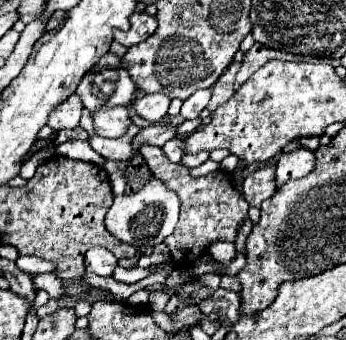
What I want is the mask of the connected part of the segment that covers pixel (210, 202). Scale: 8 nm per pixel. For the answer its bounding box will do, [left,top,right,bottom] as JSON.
[141,146,249,266]

